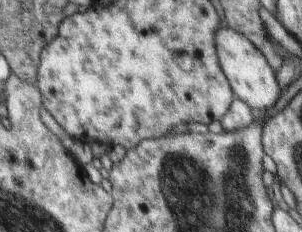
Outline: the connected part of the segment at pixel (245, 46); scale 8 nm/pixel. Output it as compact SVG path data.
M230 28L222 29L217 36L217 54L221 70L232 85L233 95L248 105L255 115L266 112L266 108L276 102L278 84L274 80L274 74L266 64L265 56L248 39Z

